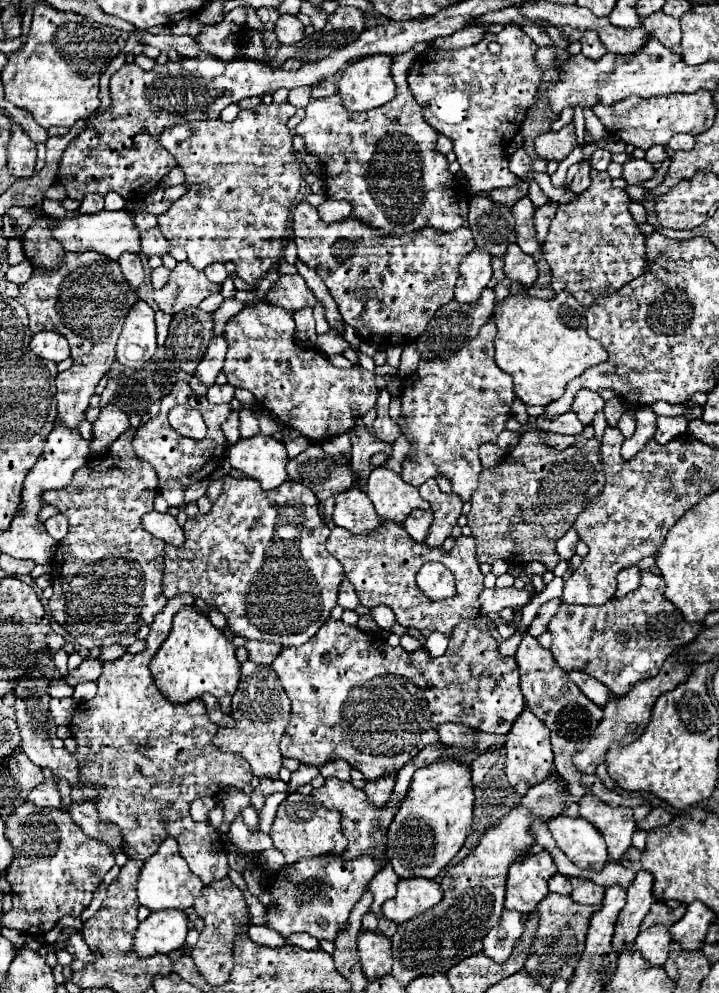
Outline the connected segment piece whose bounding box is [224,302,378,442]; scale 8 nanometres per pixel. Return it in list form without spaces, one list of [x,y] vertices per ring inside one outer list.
[[[266,302],[246,306],[226,324],[224,336],[228,342],[228,354],[224,360],[224,374],[228,378],[228,384],[250,390],[254,398],[284,426],[298,430],[314,442],[322,442],[330,436],[348,432],[354,426],[356,416],[362,416],[366,410],[376,406],[378,390],[374,384],[374,374],[364,370],[362,366],[334,368],[316,348],[300,348],[294,340],[294,318],[284,308],[270,306]]]

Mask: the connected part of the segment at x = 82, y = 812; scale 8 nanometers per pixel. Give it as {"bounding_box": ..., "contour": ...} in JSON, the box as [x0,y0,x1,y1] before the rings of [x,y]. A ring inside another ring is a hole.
{"bounding_box":[70,802,123,849],"contour":[[[92,802],[84,804],[72,804],[70,806],[70,816],[72,820],[92,838],[108,844],[110,848],[122,849],[123,837],[120,830],[116,830],[112,824],[100,820],[96,814],[96,806]]]}

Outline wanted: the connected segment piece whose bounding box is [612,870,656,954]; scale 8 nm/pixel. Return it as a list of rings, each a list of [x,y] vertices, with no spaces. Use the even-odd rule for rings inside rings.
[[[640,870],[632,882],[632,886],[626,890],[628,900],[624,910],[618,916],[616,922],[616,932],[612,938],[612,952],[620,954],[626,944],[634,944],[638,932],[640,932],[640,922],[648,914],[652,902],[656,898],[652,896],[652,876],[646,870]]]

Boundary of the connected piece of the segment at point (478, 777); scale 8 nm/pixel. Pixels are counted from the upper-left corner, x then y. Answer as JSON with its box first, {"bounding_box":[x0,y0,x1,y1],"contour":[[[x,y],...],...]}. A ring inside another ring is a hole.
{"bounding_box":[472,750,498,786],"contour":[[[494,750],[494,752],[484,752],[484,754],[480,754],[480,756],[472,762],[472,784],[474,784],[474,786],[482,782],[482,778],[484,778],[486,772],[496,764],[496,760],[498,760],[498,750]]]}

